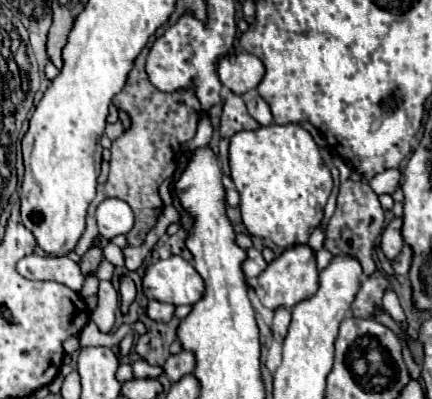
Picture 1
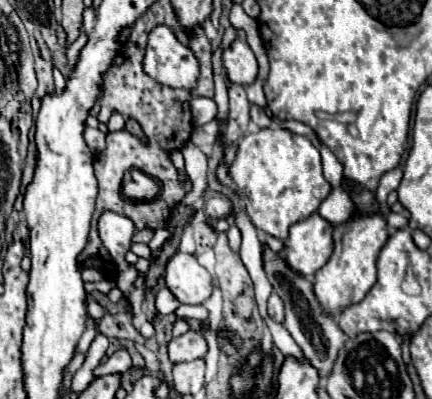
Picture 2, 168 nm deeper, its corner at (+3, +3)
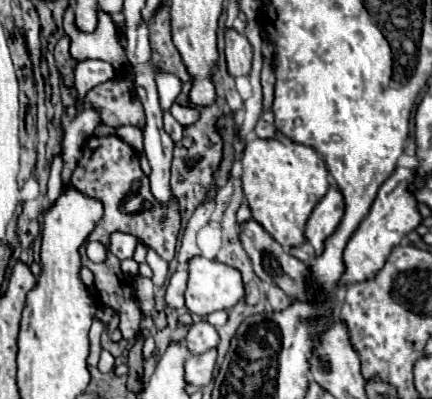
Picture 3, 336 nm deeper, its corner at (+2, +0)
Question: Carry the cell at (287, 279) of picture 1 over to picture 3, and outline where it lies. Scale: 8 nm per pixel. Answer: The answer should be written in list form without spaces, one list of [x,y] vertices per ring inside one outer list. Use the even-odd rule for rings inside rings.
[[[330,187],[322,201],[314,207],[306,223],[306,239],[316,249],[316,255],[322,253],[326,237],[336,231],[342,217],[344,217],[344,195],[336,187]]]

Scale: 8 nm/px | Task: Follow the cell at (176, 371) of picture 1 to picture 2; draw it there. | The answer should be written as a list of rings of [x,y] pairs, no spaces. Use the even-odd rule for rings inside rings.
[[[189,330],[187,334],[173,338],[169,342],[169,360],[173,364],[191,362],[191,360],[203,358],[205,354],[207,354],[207,340],[199,332]]]

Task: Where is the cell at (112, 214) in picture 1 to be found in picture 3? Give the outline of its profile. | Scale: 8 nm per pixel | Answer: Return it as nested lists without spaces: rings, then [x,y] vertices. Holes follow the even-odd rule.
[[[114,232],[110,237],[110,252],[118,259],[130,259],[136,251],[137,238],[128,233]]]

